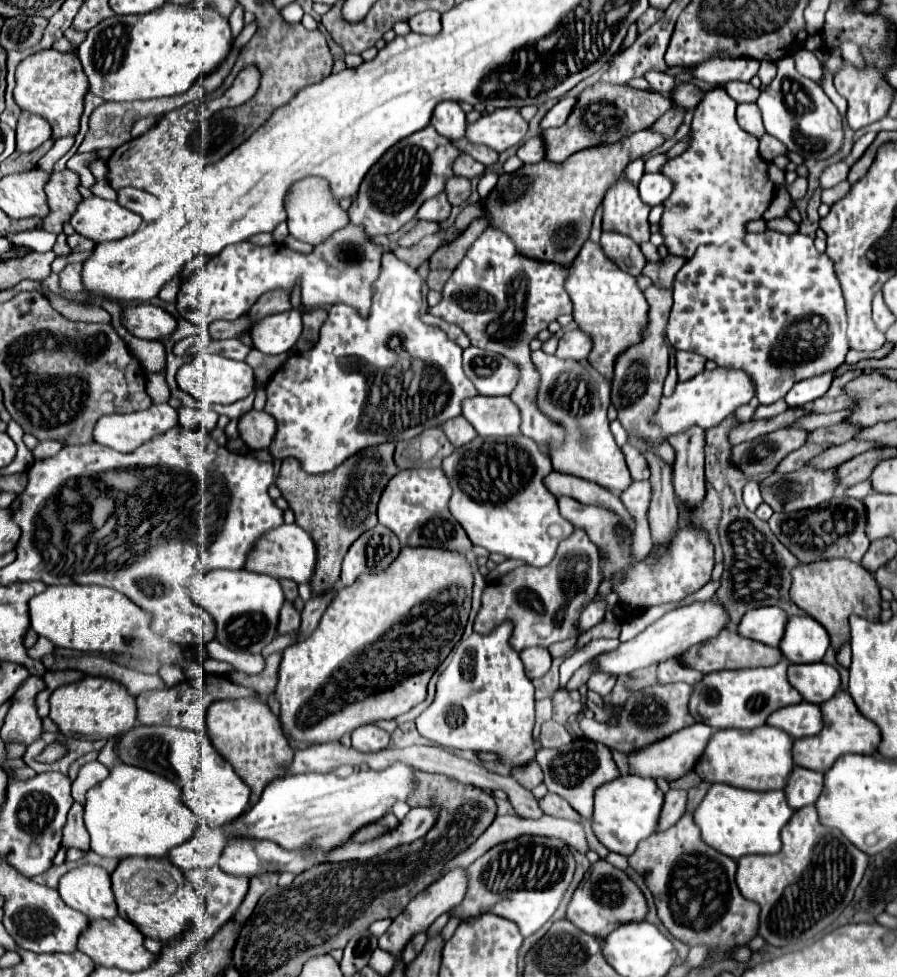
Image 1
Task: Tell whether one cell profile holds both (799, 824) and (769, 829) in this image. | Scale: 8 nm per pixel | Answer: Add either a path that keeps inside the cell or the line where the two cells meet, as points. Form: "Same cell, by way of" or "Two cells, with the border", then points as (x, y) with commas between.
Two cells, with the border (737, 861), (743, 856), (773, 855), (780, 852), (782, 848), (781, 830), (792, 818), (794, 811)

